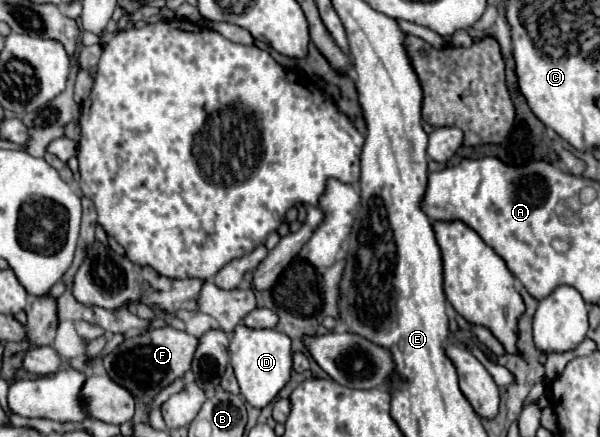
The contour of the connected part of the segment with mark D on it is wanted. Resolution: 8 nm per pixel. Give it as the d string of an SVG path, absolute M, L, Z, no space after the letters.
M238 324L230 340L230 364L240 386L240 394L254 408L264 408L288 384L292 372L290 338L278 330L254 330Z

